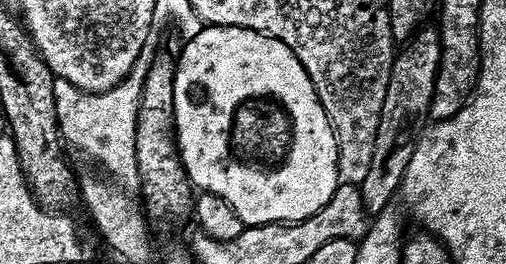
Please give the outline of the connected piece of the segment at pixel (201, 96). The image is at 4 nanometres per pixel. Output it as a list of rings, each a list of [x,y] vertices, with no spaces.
[[[204,25],[198,31],[198,35],[187,38],[183,44],[184,50],[181,51],[180,57],[178,53],[175,58],[176,74],[172,86],[174,87],[176,147],[189,181],[197,190],[213,193],[226,199],[226,203],[230,203],[230,207],[236,212],[238,219],[244,221],[245,226],[291,223],[317,213],[328,202],[330,195],[334,195],[338,184],[336,179],[338,147],[334,139],[334,131],[326,119],[326,111],[314,91],[314,83],[310,83],[310,75],[306,75],[306,71],[300,60],[294,55],[294,51],[290,51],[290,47],[286,47],[286,43],[273,37],[267,37],[264,33],[233,25]]]

